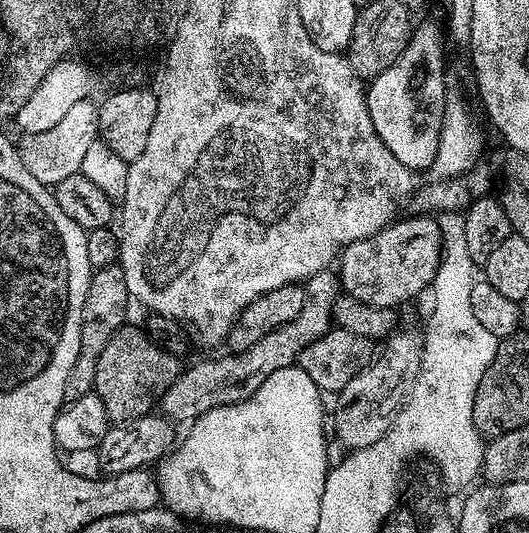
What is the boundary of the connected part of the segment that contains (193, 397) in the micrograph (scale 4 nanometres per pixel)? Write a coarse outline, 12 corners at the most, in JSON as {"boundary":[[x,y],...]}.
{"boundary":[[338,272],[305,280],[295,321],[251,349],[186,366],[163,393],[192,421],[251,397],[334,326]]}

